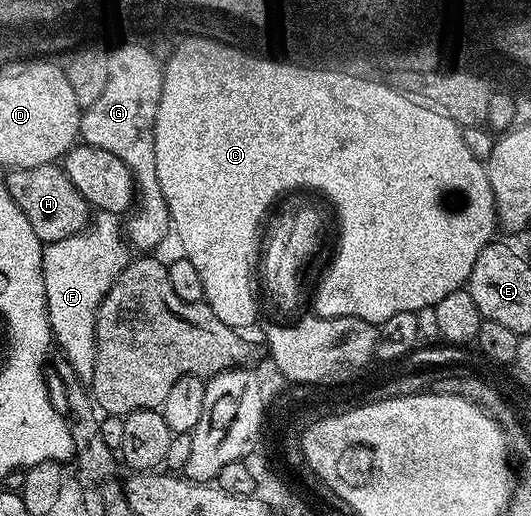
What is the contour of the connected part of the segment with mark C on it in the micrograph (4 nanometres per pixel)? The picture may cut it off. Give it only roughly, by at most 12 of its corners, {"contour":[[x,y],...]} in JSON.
{"contour":[[202,40],[153,126],[181,255],[259,319],[250,192],[318,185],[313,315],[433,309],[495,239],[462,128]]}

